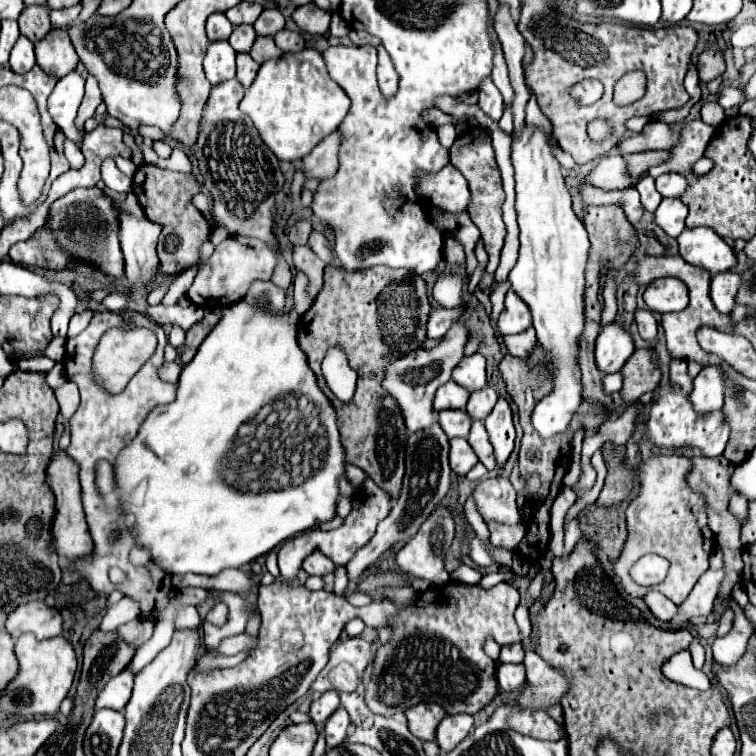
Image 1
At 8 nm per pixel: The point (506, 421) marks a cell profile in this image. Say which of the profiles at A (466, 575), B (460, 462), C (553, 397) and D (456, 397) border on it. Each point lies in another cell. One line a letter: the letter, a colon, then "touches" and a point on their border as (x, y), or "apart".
A: apart
B: apart
C: apart
D: apart

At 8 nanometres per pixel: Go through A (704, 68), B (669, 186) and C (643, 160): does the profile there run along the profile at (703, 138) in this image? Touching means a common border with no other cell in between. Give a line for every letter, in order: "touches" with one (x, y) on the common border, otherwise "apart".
A: apart
B: touches (672, 171)
C: touches (660, 163)

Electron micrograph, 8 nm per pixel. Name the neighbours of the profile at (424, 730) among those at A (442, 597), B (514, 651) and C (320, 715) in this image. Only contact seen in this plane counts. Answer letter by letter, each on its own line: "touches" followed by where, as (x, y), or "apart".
A: touches (428, 702)
B: apart
C: apart

